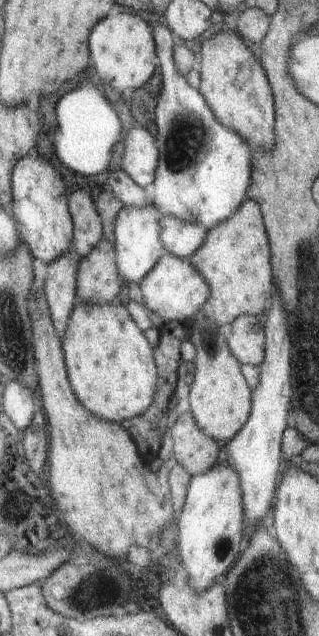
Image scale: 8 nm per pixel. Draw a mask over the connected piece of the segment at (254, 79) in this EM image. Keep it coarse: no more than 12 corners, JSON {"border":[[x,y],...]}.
{"border":[[237,30],[202,43],[198,90],[249,146],[275,144],[273,90]]}

